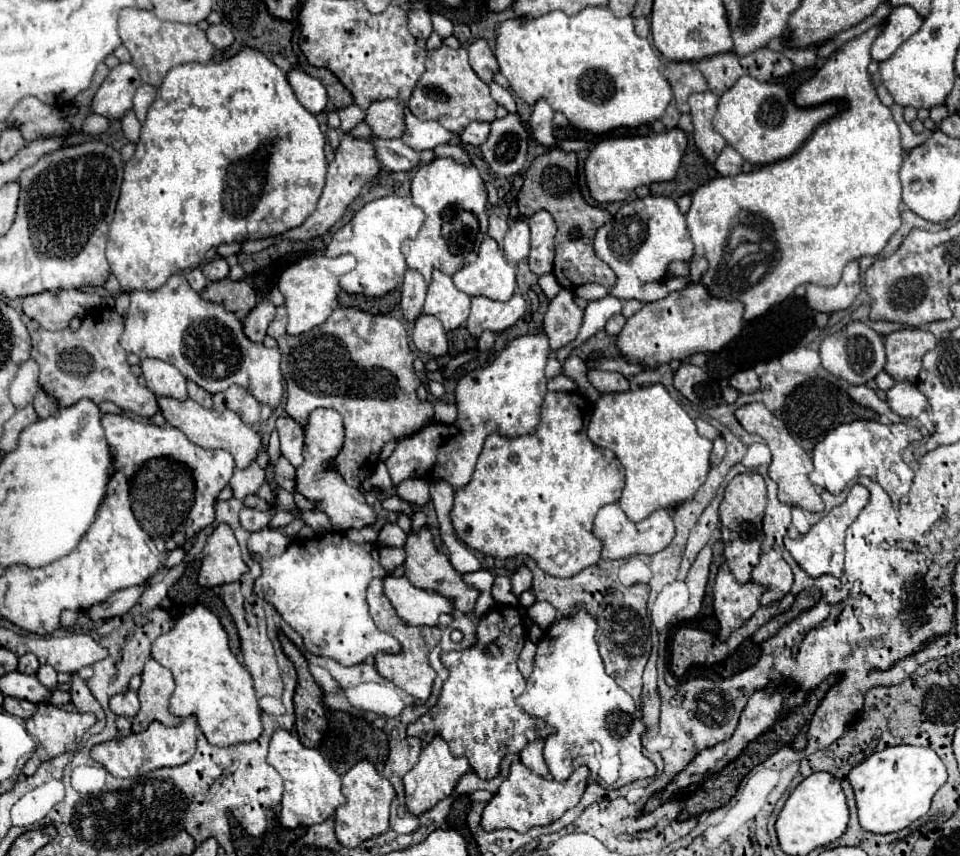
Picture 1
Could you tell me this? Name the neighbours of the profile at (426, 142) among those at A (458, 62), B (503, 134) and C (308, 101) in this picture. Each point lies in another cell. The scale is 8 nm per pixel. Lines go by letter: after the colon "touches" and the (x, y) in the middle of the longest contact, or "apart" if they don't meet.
A: touches (428, 119)
B: apart
C: apart

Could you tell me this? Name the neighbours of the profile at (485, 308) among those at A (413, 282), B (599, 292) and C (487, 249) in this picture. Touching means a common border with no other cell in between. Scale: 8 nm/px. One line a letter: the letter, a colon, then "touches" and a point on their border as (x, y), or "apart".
A: apart
B: apart
C: touches (494, 299)

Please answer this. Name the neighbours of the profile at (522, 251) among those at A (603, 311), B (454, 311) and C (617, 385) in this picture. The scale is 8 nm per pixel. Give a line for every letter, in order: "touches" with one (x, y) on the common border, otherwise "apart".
A: apart
B: apart
C: apart

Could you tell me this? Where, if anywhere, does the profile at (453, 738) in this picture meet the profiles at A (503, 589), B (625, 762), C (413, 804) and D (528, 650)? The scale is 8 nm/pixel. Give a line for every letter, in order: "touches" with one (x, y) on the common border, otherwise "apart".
A: touches (506, 604)
B: touches (533, 715)
C: touches (449, 748)
D: touches (518, 658)

